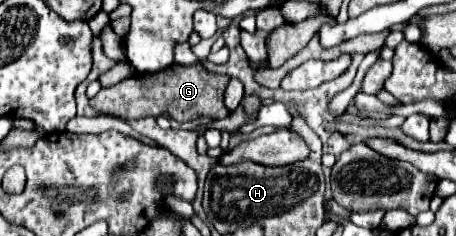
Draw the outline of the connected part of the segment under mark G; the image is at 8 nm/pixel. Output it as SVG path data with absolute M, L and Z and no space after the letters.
M200 63L170 65L156 73L136 73L116 83L114 87L100 89L100 93L90 99L90 105L108 115L120 115L124 119L142 119L158 115L170 115L178 123L194 121L200 117L224 119L228 117L228 109L224 107L224 89L228 81L228 75L210 73Z

